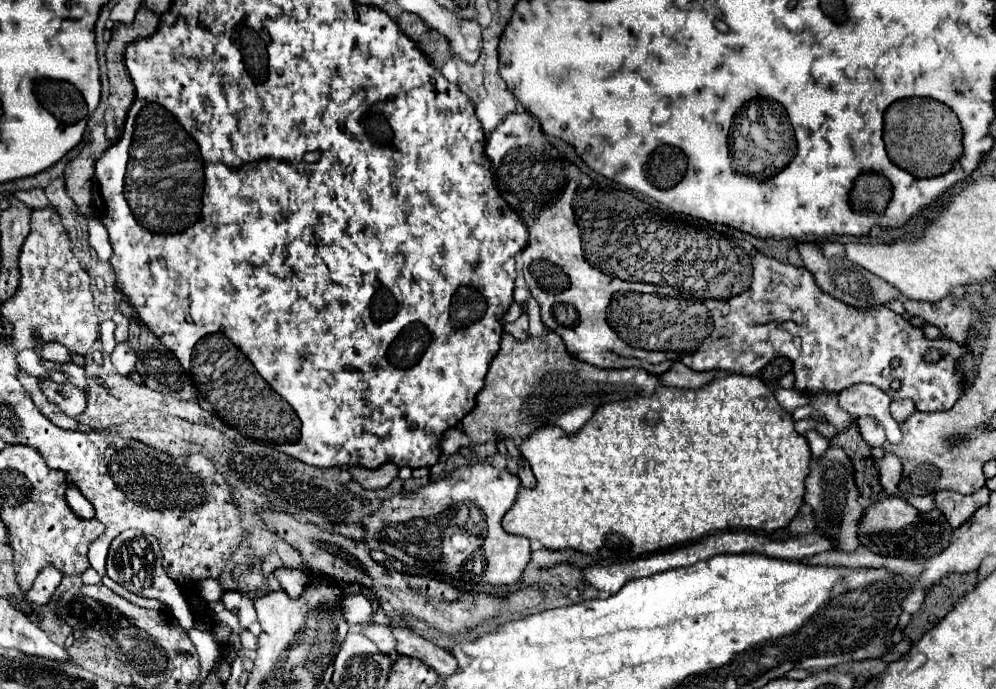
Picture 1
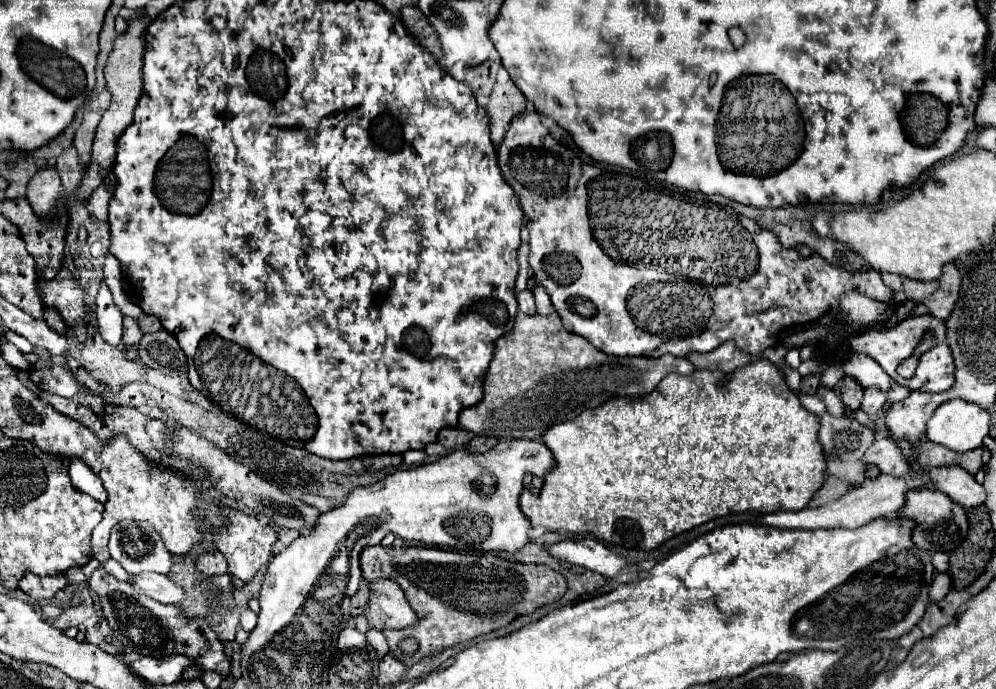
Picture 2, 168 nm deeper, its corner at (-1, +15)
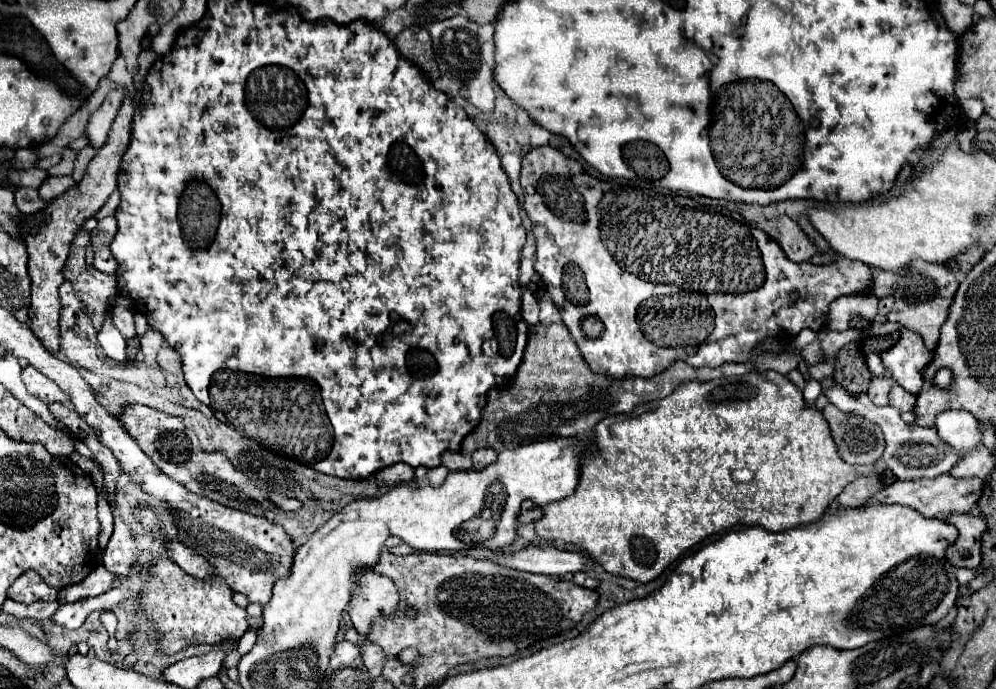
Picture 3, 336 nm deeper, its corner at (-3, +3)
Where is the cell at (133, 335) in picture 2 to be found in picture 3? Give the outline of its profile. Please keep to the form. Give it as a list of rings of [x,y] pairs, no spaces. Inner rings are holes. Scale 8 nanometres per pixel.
[[[122,295],[116,297],[114,309],[112,309],[112,317],[114,317],[116,329],[126,339],[136,335],[136,331],[134,331],[134,301],[130,297],[122,297]]]

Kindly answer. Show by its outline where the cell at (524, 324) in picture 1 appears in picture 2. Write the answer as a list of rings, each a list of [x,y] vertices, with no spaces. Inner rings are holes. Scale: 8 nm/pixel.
[[[530,291],[518,293],[518,307],[520,307],[522,313],[534,315],[534,313],[536,313],[536,307],[534,307],[534,295],[532,295]]]

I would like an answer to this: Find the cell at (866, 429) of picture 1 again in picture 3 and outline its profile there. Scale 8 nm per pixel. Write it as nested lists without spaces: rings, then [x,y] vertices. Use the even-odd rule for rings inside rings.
[[[878,375],[872,377],[870,387],[868,387],[868,397],[876,405],[886,405],[888,403],[888,391],[890,391],[890,377],[888,375]]]

